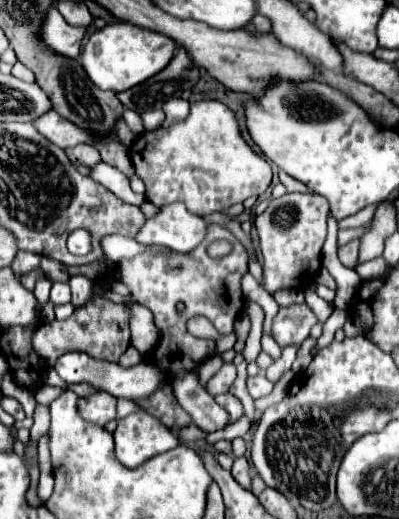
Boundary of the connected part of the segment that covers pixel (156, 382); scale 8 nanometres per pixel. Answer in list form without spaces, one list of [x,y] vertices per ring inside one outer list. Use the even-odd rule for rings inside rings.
[[[65,353],[61,355],[55,363],[53,369],[57,371],[57,375],[67,381],[67,383],[91,383],[115,397],[127,397],[127,399],[139,399],[139,397],[147,397],[149,393],[153,393],[155,389],[159,389],[165,381],[165,375],[153,367],[149,361],[141,361],[141,365],[123,369],[117,363],[109,363],[109,361],[97,361],[91,359],[89,355],[81,353],[81,355],[73,355],[73,353]]]

